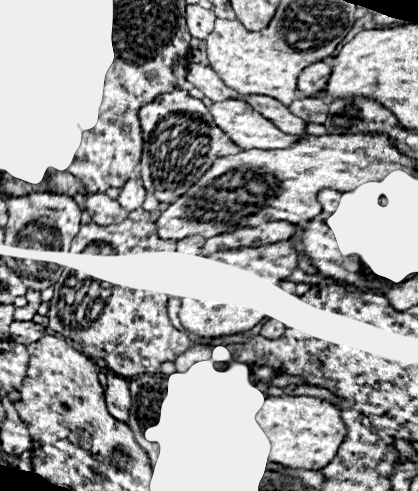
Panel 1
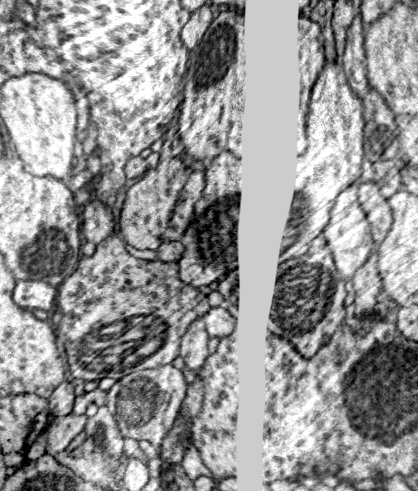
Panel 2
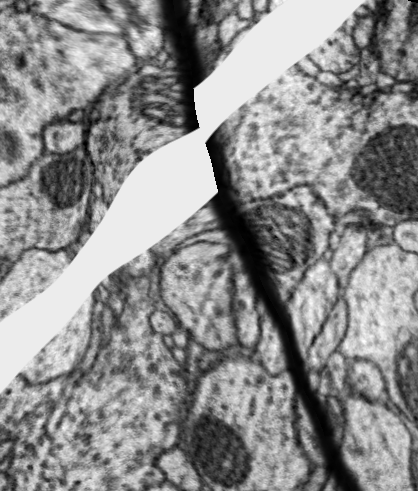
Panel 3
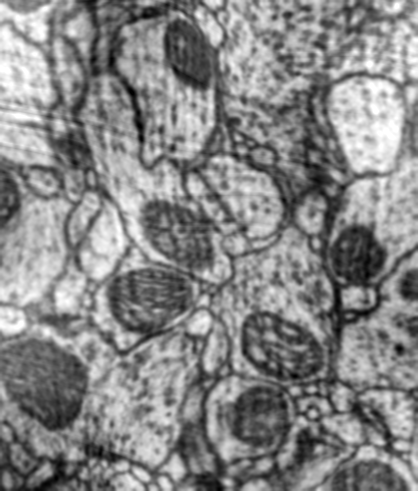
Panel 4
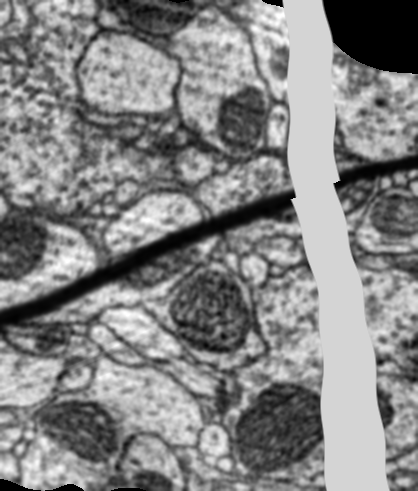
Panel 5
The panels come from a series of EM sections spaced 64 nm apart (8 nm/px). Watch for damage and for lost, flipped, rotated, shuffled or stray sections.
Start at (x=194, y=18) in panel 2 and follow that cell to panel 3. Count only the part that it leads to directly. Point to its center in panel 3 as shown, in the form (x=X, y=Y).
(x=180, y=472)

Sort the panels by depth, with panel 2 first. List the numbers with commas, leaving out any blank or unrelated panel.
2, 4, 1, 5, 3

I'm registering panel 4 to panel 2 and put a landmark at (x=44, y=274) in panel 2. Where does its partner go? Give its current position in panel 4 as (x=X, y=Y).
(x=351, y=276)

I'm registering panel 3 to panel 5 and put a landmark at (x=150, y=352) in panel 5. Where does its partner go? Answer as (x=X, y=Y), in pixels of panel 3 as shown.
(x=331, y=293)

